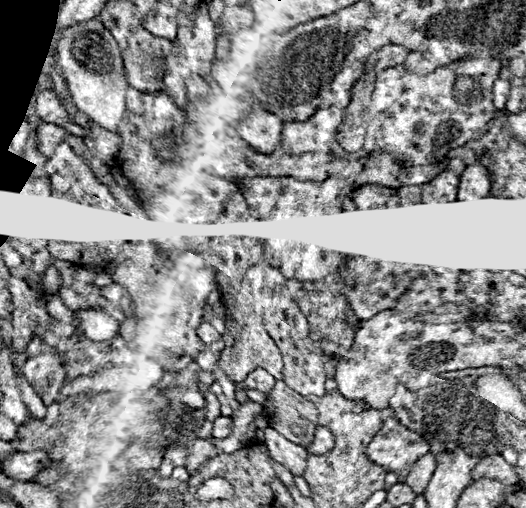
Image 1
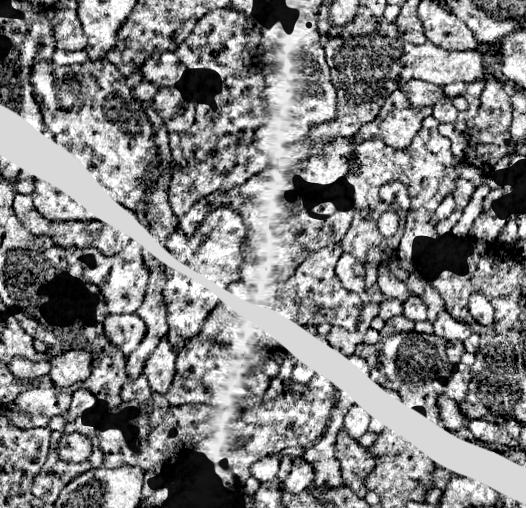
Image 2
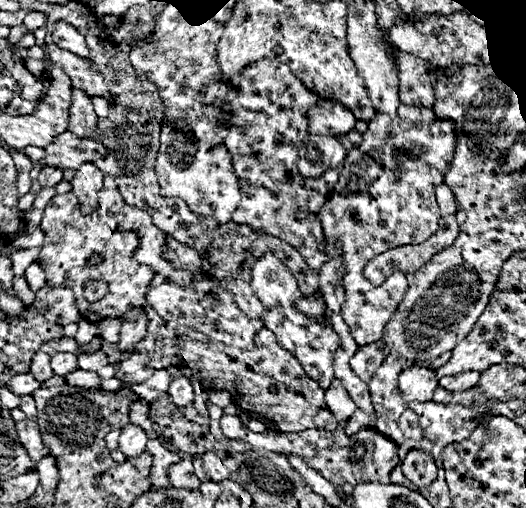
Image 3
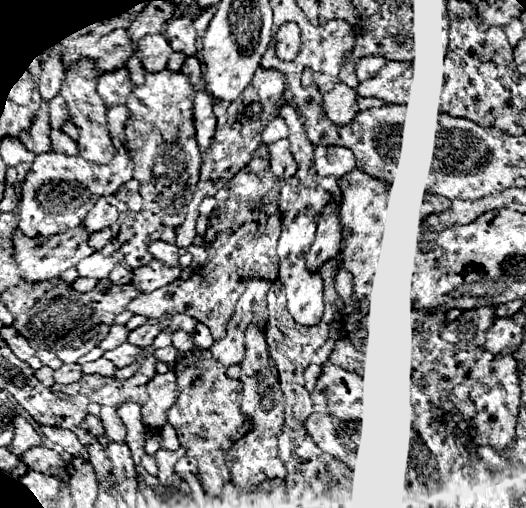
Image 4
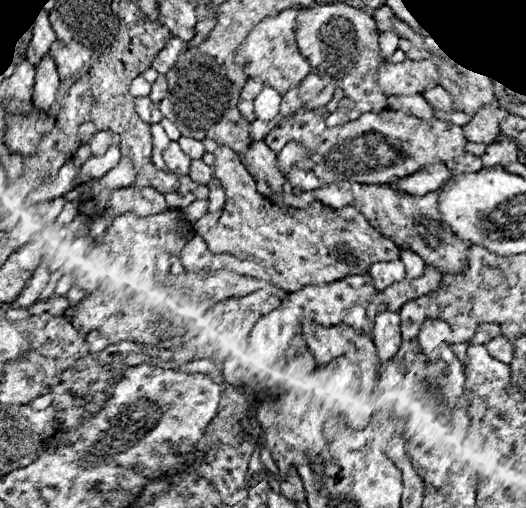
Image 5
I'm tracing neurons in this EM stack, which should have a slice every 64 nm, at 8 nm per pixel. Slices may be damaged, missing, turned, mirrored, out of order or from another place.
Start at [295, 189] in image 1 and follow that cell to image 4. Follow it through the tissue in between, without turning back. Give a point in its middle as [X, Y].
[303, 296]

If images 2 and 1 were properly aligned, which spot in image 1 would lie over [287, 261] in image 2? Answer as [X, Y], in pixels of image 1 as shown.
[280, 334]

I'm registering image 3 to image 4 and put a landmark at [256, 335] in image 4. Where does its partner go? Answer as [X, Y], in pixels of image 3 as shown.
[200, 292]

